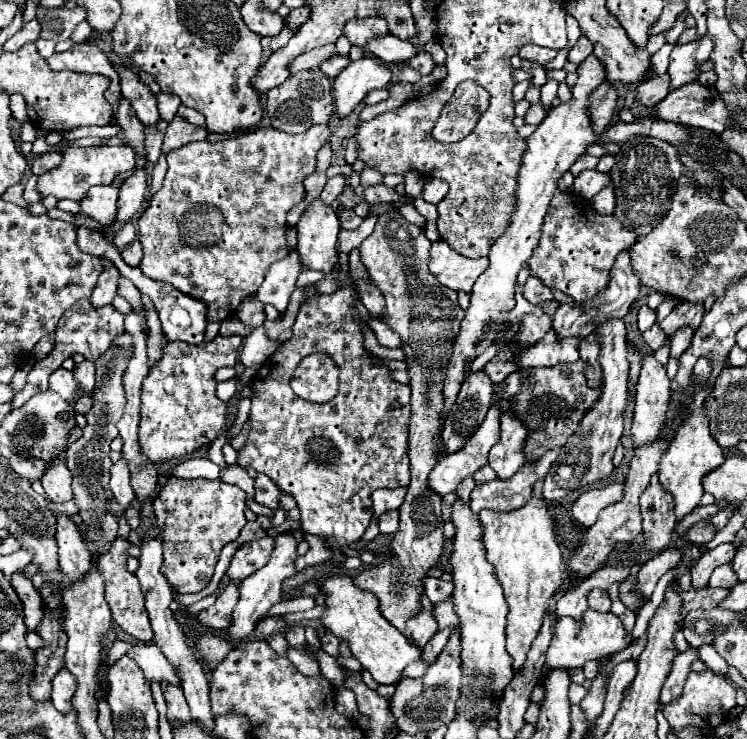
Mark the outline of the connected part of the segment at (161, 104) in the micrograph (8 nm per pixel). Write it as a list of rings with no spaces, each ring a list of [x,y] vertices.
[[[160,92],[158,96],[158,110],[160,110],[160,118],[170,122],[174,116],[176,116],[176,110],[180,106],[180,98],[178,96],[170,96],[170,94],[164,94]]]

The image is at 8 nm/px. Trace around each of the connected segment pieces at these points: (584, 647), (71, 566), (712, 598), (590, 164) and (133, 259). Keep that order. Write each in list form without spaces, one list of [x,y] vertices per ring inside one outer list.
[[[586,610],[584,616],[586,618],[584,618],[582,626],[574,618],[560,618],[558,620],[558,628],[556,628],[556,634],[550,642],[550,648],[548,648],[548,654],[546,654],[546,664],[542,668],[538,684],[544,684],[546,676],[554,668],[564,668],[564,670],[582,668],[588,660],[596,660],[596,658],[606,656],[606,654],[614,654],[614,652],[626,648],[628,644],[632,644],[632,634],[624,632],[622,622],[616,614],[612,614],[612,612],[600,614],[600,612],[594,612],[594,610]]]
[[[58,516],[58,552],[60,552],[60,568],[70,582],[78,582],[86,578],[92,568],[92,554],[86,550],[78,528],[68,516]]]
[[[706,586],[706,588],[692,588],[692,590],[688,590],[688,592],[680,590],[680,594],[682,594],[682,600],[684,600],[684,610],[682,610],[682,614],[686,616],[686,614],[688,614],[690,610],[694,610],[694,608],[710,610],[710,608],[718,606],[718,602],[720,602],[722,598],[726,598],[728,590]]]
[[[582,154],[576,162],[574,162],[574,166],[570,168],[570,172],[574,174],[574,176],[578,176],[582,170],[588,170],[588,168],[596,168],[596,164],[598,164],[598,158],[594,158],[594,156],[588,156],[588,154]]]
[[[138,240],[130,242],[130,244],[120,252],[120,256],[124,258],[126,264],[130,264],[130,266],[138,266],[140,260],[142,260],[142,244],[140,244]]]

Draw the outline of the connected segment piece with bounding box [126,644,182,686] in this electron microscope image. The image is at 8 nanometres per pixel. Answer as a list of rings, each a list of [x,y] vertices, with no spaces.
[[[138,644],[126,652],[144,672],[146,680],[152,682],[170,682],[180,686],[178,666],[174,666],[166,656],[162,656],[162,650],[154,644]]]

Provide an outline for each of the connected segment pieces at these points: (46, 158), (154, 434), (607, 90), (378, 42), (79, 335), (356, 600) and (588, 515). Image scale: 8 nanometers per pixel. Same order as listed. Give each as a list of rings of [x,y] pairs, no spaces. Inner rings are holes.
[[[60,152],[40,154],[40,156],[34,158],[34,162],[32,162],[32,172],[34,172],[36,176],[40,176],[40,174],[44,174],[44,172],[56,168],[60,162],[62,162],[62,154],[60,154]]]
[[[216,336],[202,346],[164,340],[162,358],[154,362],[142,382],[142,418],[140,418],[140,448],[152,464],[172,458],[186,458],[188,452],[218,438],[228,424],[228,404],[216,396],[216,370],[236,366],[244,346],[242,336]]]
[[[604,80],[588,98],[590,102],[590,112],[588,112],[588,118],[592,122],[592,128],[594,128],[594,134],[596,134],[596,142],[600,142],[604,130],[610,126],[612,122],[612,116],[616,114],[616,106],[618,106],[618,98],[620,98],[620,90]]]
[[[392,34],[370,40],[366,44],[366,48],[374,56],[382,58],[384,62],[404,62],[404,60],[410,60],[412,56],[416,56],[416,48],[410,40],[398,40]]]
[[[82,298],[82,302],[76,302],[74,308],[68,310],[68,312],[60,318],[60,322],[58,322],[58,326],[56,326],[56,342],[54,342],[52,352],[50,352],[46,358],[38,360],[38,362],[32,366],[32,370],[30,370],[28,376],[26,376],[26,386],[24,386],[20,392],[14,394],[14,398],[12,398],[12,408],[24,406],[24,402],[30,400],[30,398],[32,398],[34,394],[38,394],[38,392],[48,392],[48,390],[50,390],[50,386],[48,386],[50,374],[52,374],[54,370],[58,370],[58,368],[62,366],[62,362],[64,362],[66,358],[70,358],[72,354],[78,352],[78,354],[84,354],[86,360],[96,362],[106,350],[110,350],[110,346],[114,344],[114,338],[118,338],[118,334],[124,334],[122,318],[124,318],[124,314],[118,312],[114,306],[100,306],[100,308],[96,308],[96,306],[92,306],[90,298]]]
[[[330,576],[322,582],[320,590],[328,594],[326,598],[328,610],[322,616],[322,624],[332,634],[344,638],[350,644],[354,658],[362,662],[362,666],[372,674],[372,678],[378,684],[398,684],[404,668],[410,662],[422,660],[420,646],[416,646],[400,630],[396,630],[396,626],[386,622],[386,618],[382,618],[382,612],[378,608],[378,598],[368,590],[360,590],[358,586],[354,586],[350,576]]]
[[[620,478],[616,482],[602,486],[602,488],[592,488],[588,492],[582,492],[572,508],[576,522],[586,528],[592,526],[596,522],[600,510],[622,500],[622,486],[626,486],[626,480]]]

